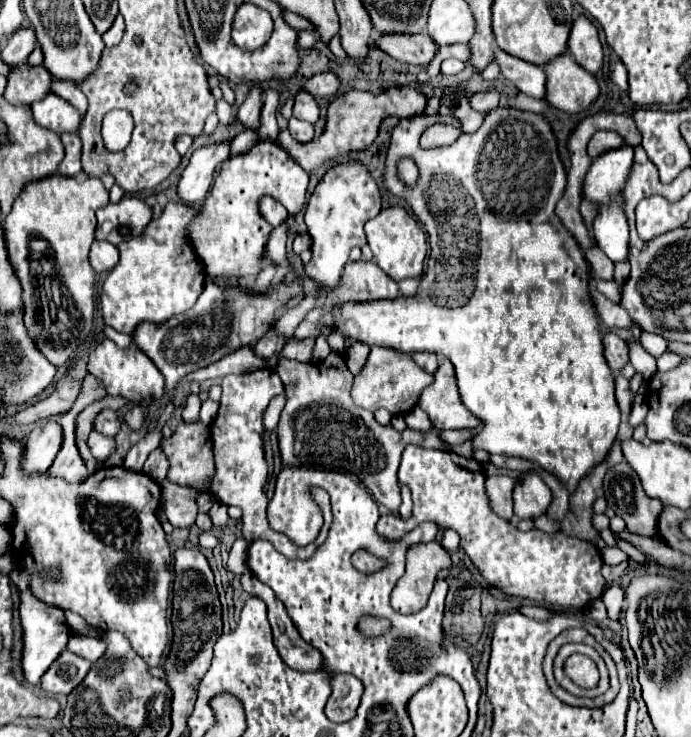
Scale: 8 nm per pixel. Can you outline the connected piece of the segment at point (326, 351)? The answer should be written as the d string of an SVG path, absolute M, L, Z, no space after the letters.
M318 335L316 343L314 343L314 349L312 349L312 361L322 361L328 355L330 355L330 347L326 343L326 337Z

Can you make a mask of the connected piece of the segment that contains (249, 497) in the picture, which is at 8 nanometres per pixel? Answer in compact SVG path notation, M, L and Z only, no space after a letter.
M258 369L258 371L248 371L248 373L242 373L242 375L226 375L224 379L222 379L222 403L220 403L220 411L218 411L218 415L216 415L216 419L214 419L214 423L210 425L210 431L212 431L212 447L214 447L214 463L216 466L216 477L214 477L214 483L212 483L212 489L210 489L210 493L220 501L220 503L224 503L224 505L236 505L236 507L240 507L242 509L242 537L250 543L252 539L268 539L274 547L276 547L276 550L286 557L290 559L301 559L306 560L312 557L312 553L316 551L316 547L326 539L326 535L328 535L328 527L330 527L330 521L332 521L332 513L330 513L330 499L328 499L328 493L324 491L324 489L312 489L312 497L314 497L314 501L318 503L318 507L320 507L320 503L322 503L322 499L324 499L324 503L322 503L322 515L324 515L324 525L322 525L322 529L320 529L320 533L318 533L318 537L312 541L312 543L308 543L305 547L298 547L295 545L287 536L281 536L279 533L275 533L270 529L268 525L268 519L266 518L266 510L267 505L269 502L269 499L267 498L265 491L264 491L264 485L266 485L268 480L268 467L266 467L266 461L264 461L264 451L262 451L262 415L264 415L264 409L268 407L268 401L274 397L274 395L278 395L278 393L282 393L284 391L284 387L282 387L282 381L280 381L280 377L278 377L278 373L276 371L270 371L270 369Z

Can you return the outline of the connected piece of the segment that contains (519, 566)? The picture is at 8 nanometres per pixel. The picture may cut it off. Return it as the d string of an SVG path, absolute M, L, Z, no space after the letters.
M406 447L402 453L402 463L398 469L398 481L400 485L410 487L414 511L408 521L400 517L380 517L376 531L384 535L384 539L402 539L402 535L410 533L410 529L418 527L420 523L434 521L442 529L454 529L460 535L460 547L470 557L472 565L480 571L480 575L498 591L510 597L524 597L536 603L546 603L562 609L584 609L590 601L598 599L602 595L602 589L606 587L606 581L600 573L602 559L598 553L598 547L594 547L588 541L568 537L562 531L556 533L544 533L538 529L530 529L526 533L518 531L512 523L506 519L494 515L488 507L486 491L484 491L484 469L476 459L458 457L454 451L434 451L424 447Z

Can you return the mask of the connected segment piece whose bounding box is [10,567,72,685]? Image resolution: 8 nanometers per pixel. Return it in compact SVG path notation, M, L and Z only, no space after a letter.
M14 569L10 575L12 583L16 583L16 587L22 593L22 603L20 603L20 623L22 623L22 673L24 679L32 685L36 685L40 681L40 677L44 675L44 671L50 667L50 663L60 655L60 651L66 647L68 637L72 635L66 619L64 619L64 611L54 607L54 605L46 605L44 601L36 599L28 587L28 579L30 573L24 569Z

